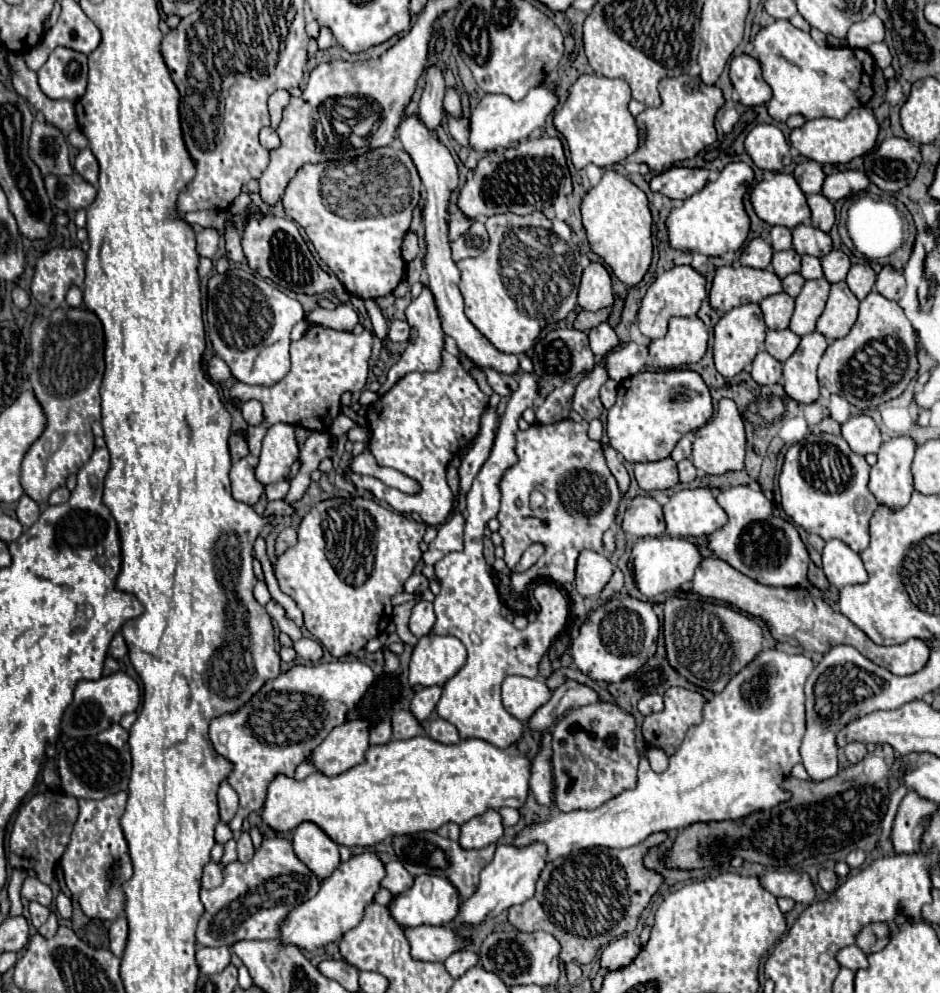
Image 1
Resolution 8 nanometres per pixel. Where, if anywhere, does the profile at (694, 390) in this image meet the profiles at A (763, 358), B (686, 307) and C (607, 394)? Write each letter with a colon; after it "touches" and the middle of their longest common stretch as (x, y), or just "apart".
A: apart
B: apart
C: touches (615, 396)

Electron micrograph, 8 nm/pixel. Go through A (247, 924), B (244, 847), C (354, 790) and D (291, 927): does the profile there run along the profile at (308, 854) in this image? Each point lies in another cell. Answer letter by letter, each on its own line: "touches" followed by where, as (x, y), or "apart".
A: touches (301, 860)
B: apart
C: touches (319, 827)
D: touches (332, 873)

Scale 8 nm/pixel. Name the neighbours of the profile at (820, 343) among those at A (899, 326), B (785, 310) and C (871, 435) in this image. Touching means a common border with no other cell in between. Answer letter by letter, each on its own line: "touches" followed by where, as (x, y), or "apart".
A: touches (818, 365)
B: apart
C: apart

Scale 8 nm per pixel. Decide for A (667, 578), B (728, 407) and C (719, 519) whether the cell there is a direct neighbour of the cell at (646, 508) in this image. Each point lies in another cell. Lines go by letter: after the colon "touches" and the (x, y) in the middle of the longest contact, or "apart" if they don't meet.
A: touches (650, 536)
B: apart
C: touches (664, 519)

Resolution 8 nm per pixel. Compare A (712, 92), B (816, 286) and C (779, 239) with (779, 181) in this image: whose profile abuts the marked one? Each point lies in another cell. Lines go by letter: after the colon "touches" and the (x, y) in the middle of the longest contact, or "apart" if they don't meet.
A: apart
B: apart
C: touches (781, 225)

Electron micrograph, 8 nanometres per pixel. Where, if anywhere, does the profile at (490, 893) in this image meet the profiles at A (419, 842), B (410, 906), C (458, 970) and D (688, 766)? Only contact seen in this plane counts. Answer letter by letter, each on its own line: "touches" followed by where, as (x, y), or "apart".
A: touches (479, 874)
B: touches (456, 913)
C: apart
D: touches (533, 844)

